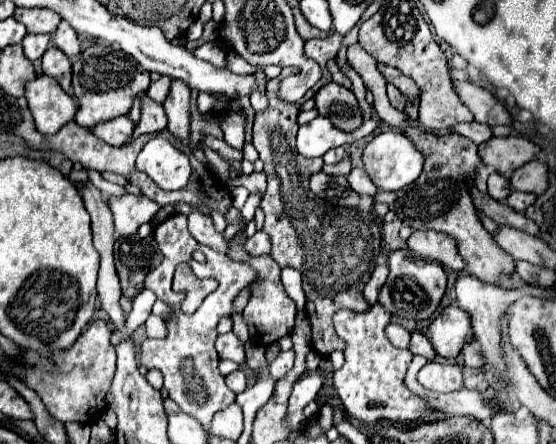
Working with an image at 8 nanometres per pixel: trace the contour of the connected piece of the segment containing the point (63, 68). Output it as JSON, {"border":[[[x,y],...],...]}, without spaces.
{"border":[[[50,47],[42,55],[42,73],[48,77],[54,77],[64,91],[70,91],[70,81],[72,81],[72,63],[70,59],[60,53],[56,47]]]}

